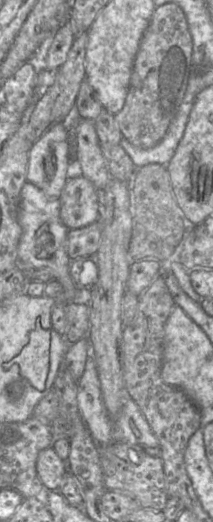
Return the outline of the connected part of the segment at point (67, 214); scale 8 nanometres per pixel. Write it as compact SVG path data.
M82 175L67 179L59 201L60 219L68 229L83 228L99 219L99 191Z

